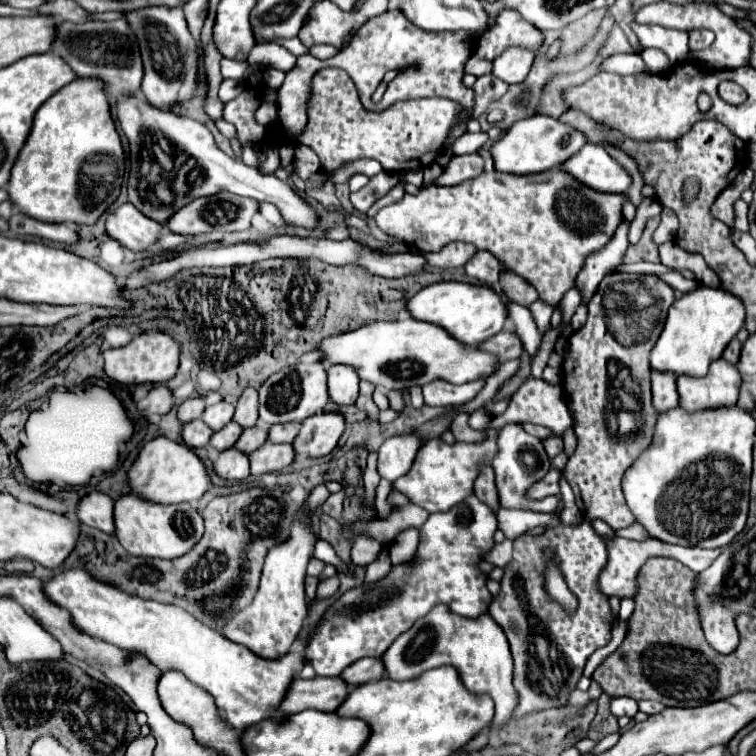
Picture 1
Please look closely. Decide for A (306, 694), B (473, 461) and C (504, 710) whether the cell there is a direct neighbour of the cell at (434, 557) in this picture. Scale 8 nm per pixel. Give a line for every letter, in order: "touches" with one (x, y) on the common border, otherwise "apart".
A: touches (328, 676)
B: touches (452, 507)
C: touches (427, 614)

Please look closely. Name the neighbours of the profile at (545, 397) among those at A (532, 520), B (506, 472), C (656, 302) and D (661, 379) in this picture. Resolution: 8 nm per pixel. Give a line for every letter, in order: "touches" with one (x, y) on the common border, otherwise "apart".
A: apart
B: touches (507, 424)
C: touches (566, 405)
D: apart

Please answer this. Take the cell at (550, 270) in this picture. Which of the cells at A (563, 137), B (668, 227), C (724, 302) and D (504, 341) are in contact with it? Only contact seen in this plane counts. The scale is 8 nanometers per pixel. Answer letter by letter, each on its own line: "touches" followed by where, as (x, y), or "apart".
A: touches (526, 173)
B: apart
C: apart
D: apart

